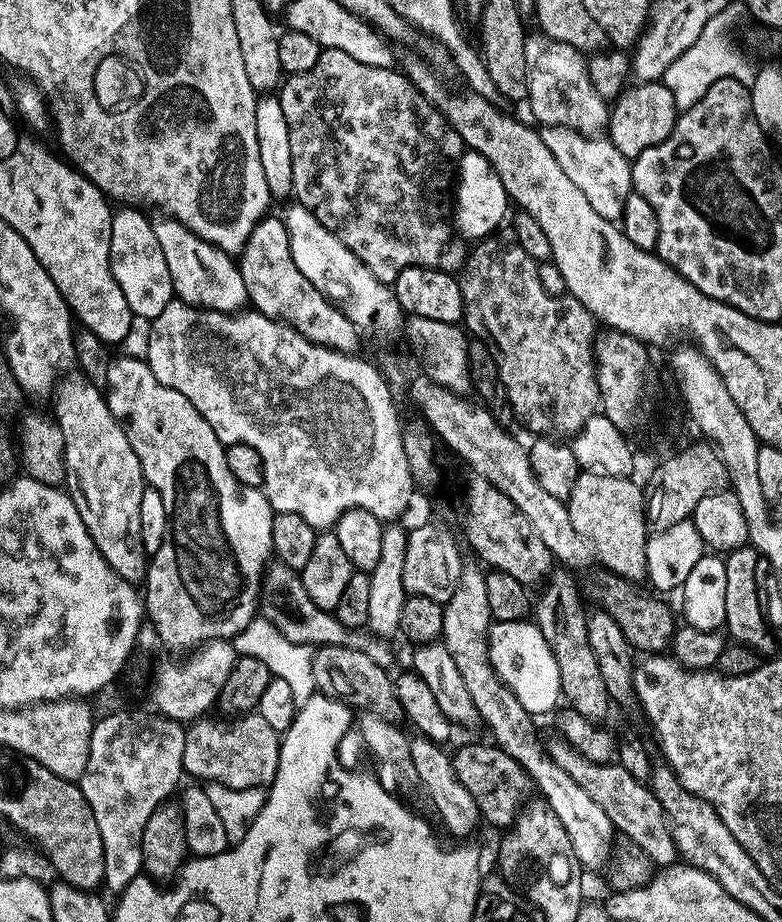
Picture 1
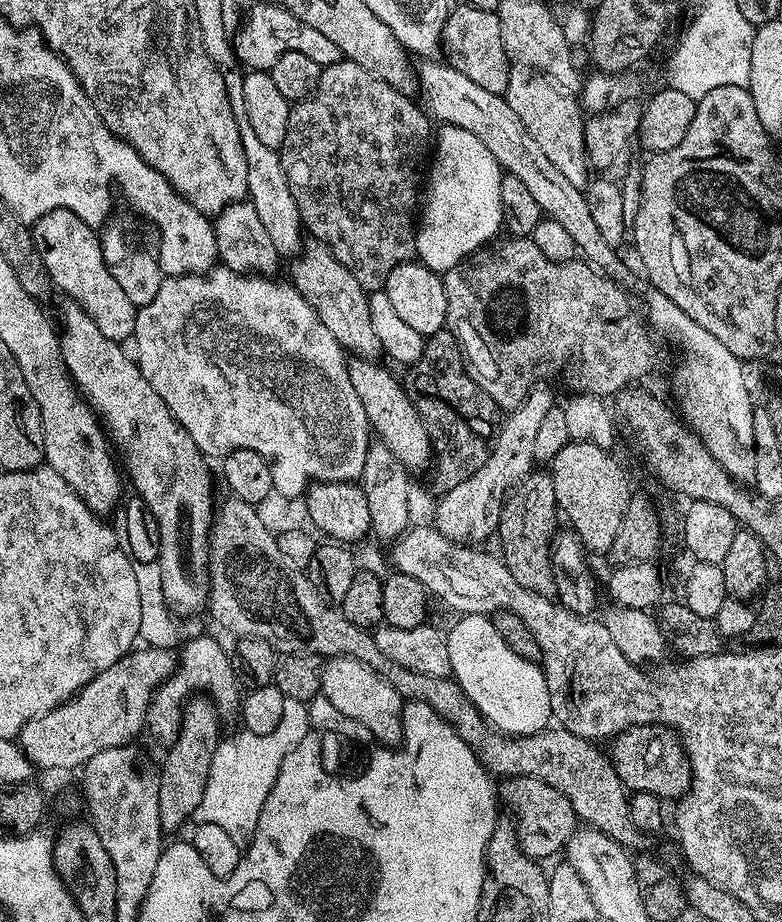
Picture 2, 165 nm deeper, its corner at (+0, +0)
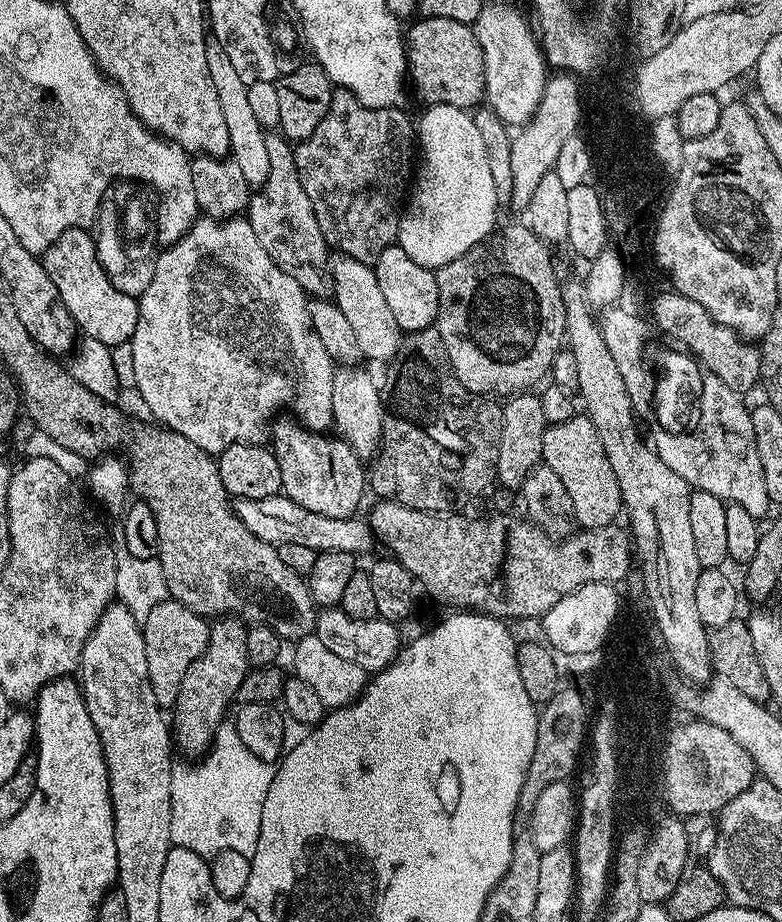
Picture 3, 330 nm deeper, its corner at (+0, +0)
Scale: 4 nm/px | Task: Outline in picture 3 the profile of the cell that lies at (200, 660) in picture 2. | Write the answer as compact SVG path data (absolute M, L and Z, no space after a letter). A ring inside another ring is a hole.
M169 598L150 611L150 616L142 623L142 627L146 642L146 666L150 670L150 687L154 689L154 698L158 698L161 710L168 710L176 703L178 686L182 686L182 678L186 678L190 662L194 662L206 650L210 624L205 617L182 606L182 602Z

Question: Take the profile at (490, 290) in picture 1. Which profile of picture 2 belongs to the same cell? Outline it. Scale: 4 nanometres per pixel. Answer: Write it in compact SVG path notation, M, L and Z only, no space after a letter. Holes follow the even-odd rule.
M504 234L499 238L489 240L487 244L470 253L462 262L455 264L450 271L443 273L442 279L446 290L446 318L448 319L446 327L458 338L460 349L463 350L468 365L468 371L476 379L478 386L482 390L486 390L486 394L490 394L490 398L494 398L494 402L501 410L511 410L518 407L528 397L531 388L547 381L544 380L547 376L554 375L559 368L564 368L567 364L568 380L576 387L577 393L612 398L615 397L616 393L624 391L633 382L640 382L640 379L651 370L652 363L656 360L655 342L657 343L657 341L654 339L641 309L639 307L636 309L632 305L631 298L623 292L622 289L624 288L619 283L609 279L603 272L580 258L562 262L551 261L538 250L538 246L527 236Z

